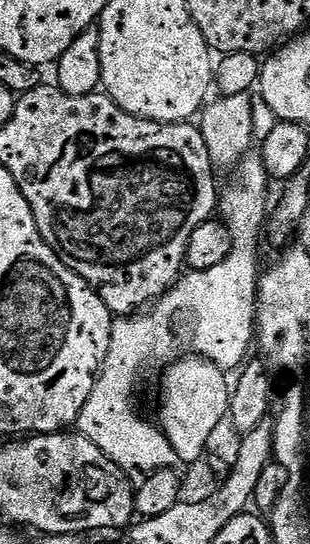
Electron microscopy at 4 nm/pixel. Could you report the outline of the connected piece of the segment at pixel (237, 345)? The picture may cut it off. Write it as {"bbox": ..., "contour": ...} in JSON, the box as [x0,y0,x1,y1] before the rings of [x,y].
{"bbox":[76,151,270,473],"contour":[[[249,151],[231,170],[230,176],[232,185],[225,191],[223,188],[218,197],[219,216],[232,233],[230,255],[226,255],[218,267],[185,272],[167,295],[148,311],[153,313],[124,315],[113,320],[110,351],[104,360],[104,368],[96,379],[94,391],[90,391],[90,399],[86,399],[86,407],[82,407],[76,420],[78,432],[100,448],[123,473],[128,467],[150,467],[153,473],[161,473],[163,469],[176,469],[178,465],[176,451],[164,430],[159,424],[152,422],[151,425],[132,402],[140,372],[147,365],[163,366],[177,356],[172,346],[176,341],[172,334],[176,313],[188,313],[188,325],[192,328],[191,352],[205,361],[213,361],[219,369],[239,370],[245,364],[248,344],[251,341],[253,344],[256,291],[262,276],[256,248],[270,217],[270,178],[263,152]]]}

